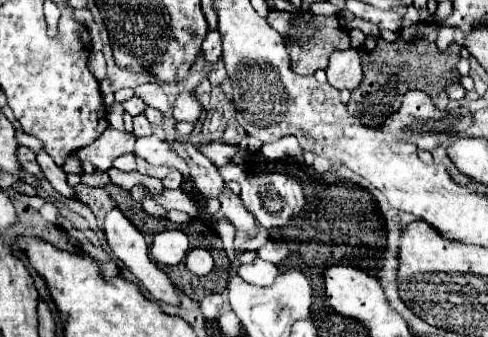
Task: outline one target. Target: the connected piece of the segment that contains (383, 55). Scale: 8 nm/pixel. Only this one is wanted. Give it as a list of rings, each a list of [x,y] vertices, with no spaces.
[[[415,23],[407,29],[401,29],[399,39],[395,39],[393,43],[387,43],[381,37],[367,37],[359,49],[365,79],[359,89],[351,93],[347,105],[349,113],[359,117],[363,125],[379,127],[391,115],[391,111],[399,109],[401,99],[409,89],[431,93],[435,105],[439,109],[445,109],[449,103],[445,85],[461,81],[461,75],[457,71],[457,63],[461,61],[461,45],[451,43],[445,51],[439,51],[435,45],[439,29],[441,25],[437,23]]]

